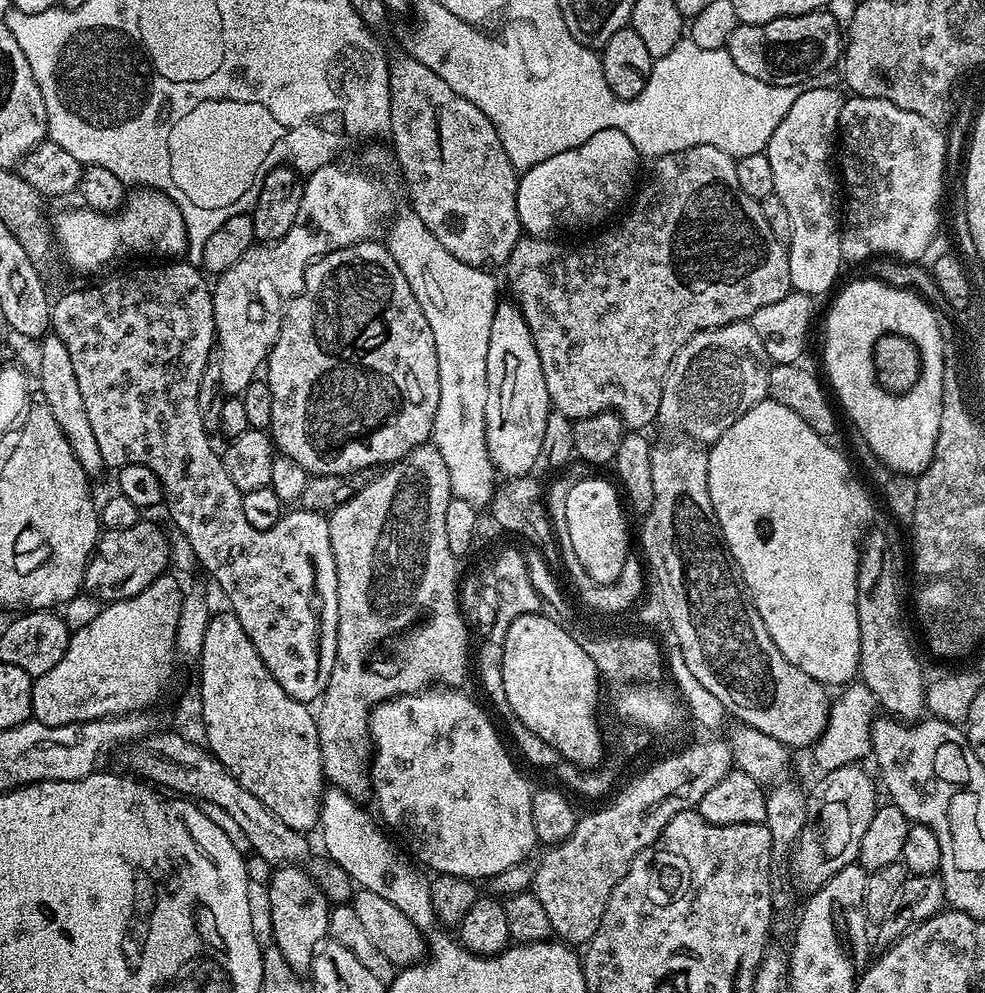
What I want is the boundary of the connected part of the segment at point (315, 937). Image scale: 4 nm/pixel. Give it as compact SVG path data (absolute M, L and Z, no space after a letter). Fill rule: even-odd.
M280 866L273 871L266 885L268 891L268 908L272 911L272 940L271 943L278 950L282 950L282 958L290 962L295 972L304 974L311 969L312 960L317 956L317 951L325 943L328 934L328 914L330 901L324 895L324 889L305 869L300 866Z

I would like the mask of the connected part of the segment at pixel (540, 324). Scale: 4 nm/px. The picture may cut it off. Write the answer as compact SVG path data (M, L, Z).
M699 144L659 157L653 164L656 165L652 168L648 185L635 193L636 205L625 214L624 221L613 232L606 233L593 248L567 248L564 244L555 244L552 238L522 238L514 246L506 265L511 299L520 308L520 314L530 328L534 350L538 350L538 362L542 362L542 378L546 378L549 405L573 422L590 418L590 414L617 412L629 429L644 430L647 424L655 425L666 374L691 336L708 328L747 321L762 306L770 306L770 302L778 302L778 298L786 298L793 291L785 241L774 238L774 230L770 230L770 226L766 226L766 218L762 218L760 202L750 198L750 194L738 186L738 170L733 157L714 146Z

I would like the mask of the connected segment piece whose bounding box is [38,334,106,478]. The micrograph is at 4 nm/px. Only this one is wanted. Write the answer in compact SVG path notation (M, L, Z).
M55 334L45 335L39 343L41 366L38 369L38 391L46 398L46 406L50 406L50 414L54 414L54 422L58 422L66 442L70 442L70 450L74 450L74 458L78 458L78 466L82 466L87 476L96 478L100 471L105 471L106 465L98 451L98 442L94 439L94 430L86 414L86 405L82 403L82 394L78 391L78 377L74 375L74 362L70 362L70 350L66 350L62 338Z

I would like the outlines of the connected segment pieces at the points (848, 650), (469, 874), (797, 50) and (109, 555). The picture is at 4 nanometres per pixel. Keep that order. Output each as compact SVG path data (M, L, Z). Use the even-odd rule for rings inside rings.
M766 399L746 410L711 445L708 493L724 540L748 587L748 597L762 622L766 622L774 646L819 684L844 686L860 671L856 579L860 573L862 537L872 520L872 500L867 490L852 480L847 458L828 443L792 408Z
M464 690L415 692L384 700L371 709L368 731L374 751L370 757L370 796L376 799L379 819L408 843L407 851L425 869L481 882L518 866L538 848L532 813L534 788L516 769L513 753L504 749L487 714L460 691Z
M828 10L807 12L801 16L774 18L774 22L765 24L737 23L726 50L734 58L734 66L750 74L750 78L758 78L758 82L791 88L815 81L812 80L815 76L830 71L835 64L837 67L842 60L842 28L830 13Z
M141 522L126 530L107 530L96 541L96 548L88 560L83 591L101 602L134 598L138 594L142 594L142 590L146 590L146 586L150 586L150 582L154 582L159 576L165 575L169 568L168 538L165 529L160 529L156 524Z

